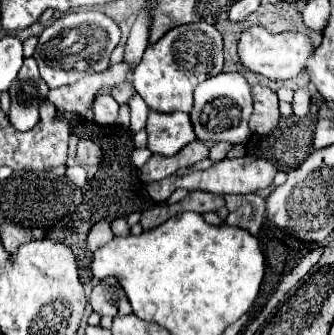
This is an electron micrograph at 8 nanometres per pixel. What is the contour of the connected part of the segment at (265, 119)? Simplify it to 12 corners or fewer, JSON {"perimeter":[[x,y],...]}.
{"perimeter":[[253,88],[253,134],[269,134],[279,120],[277,94]]}

